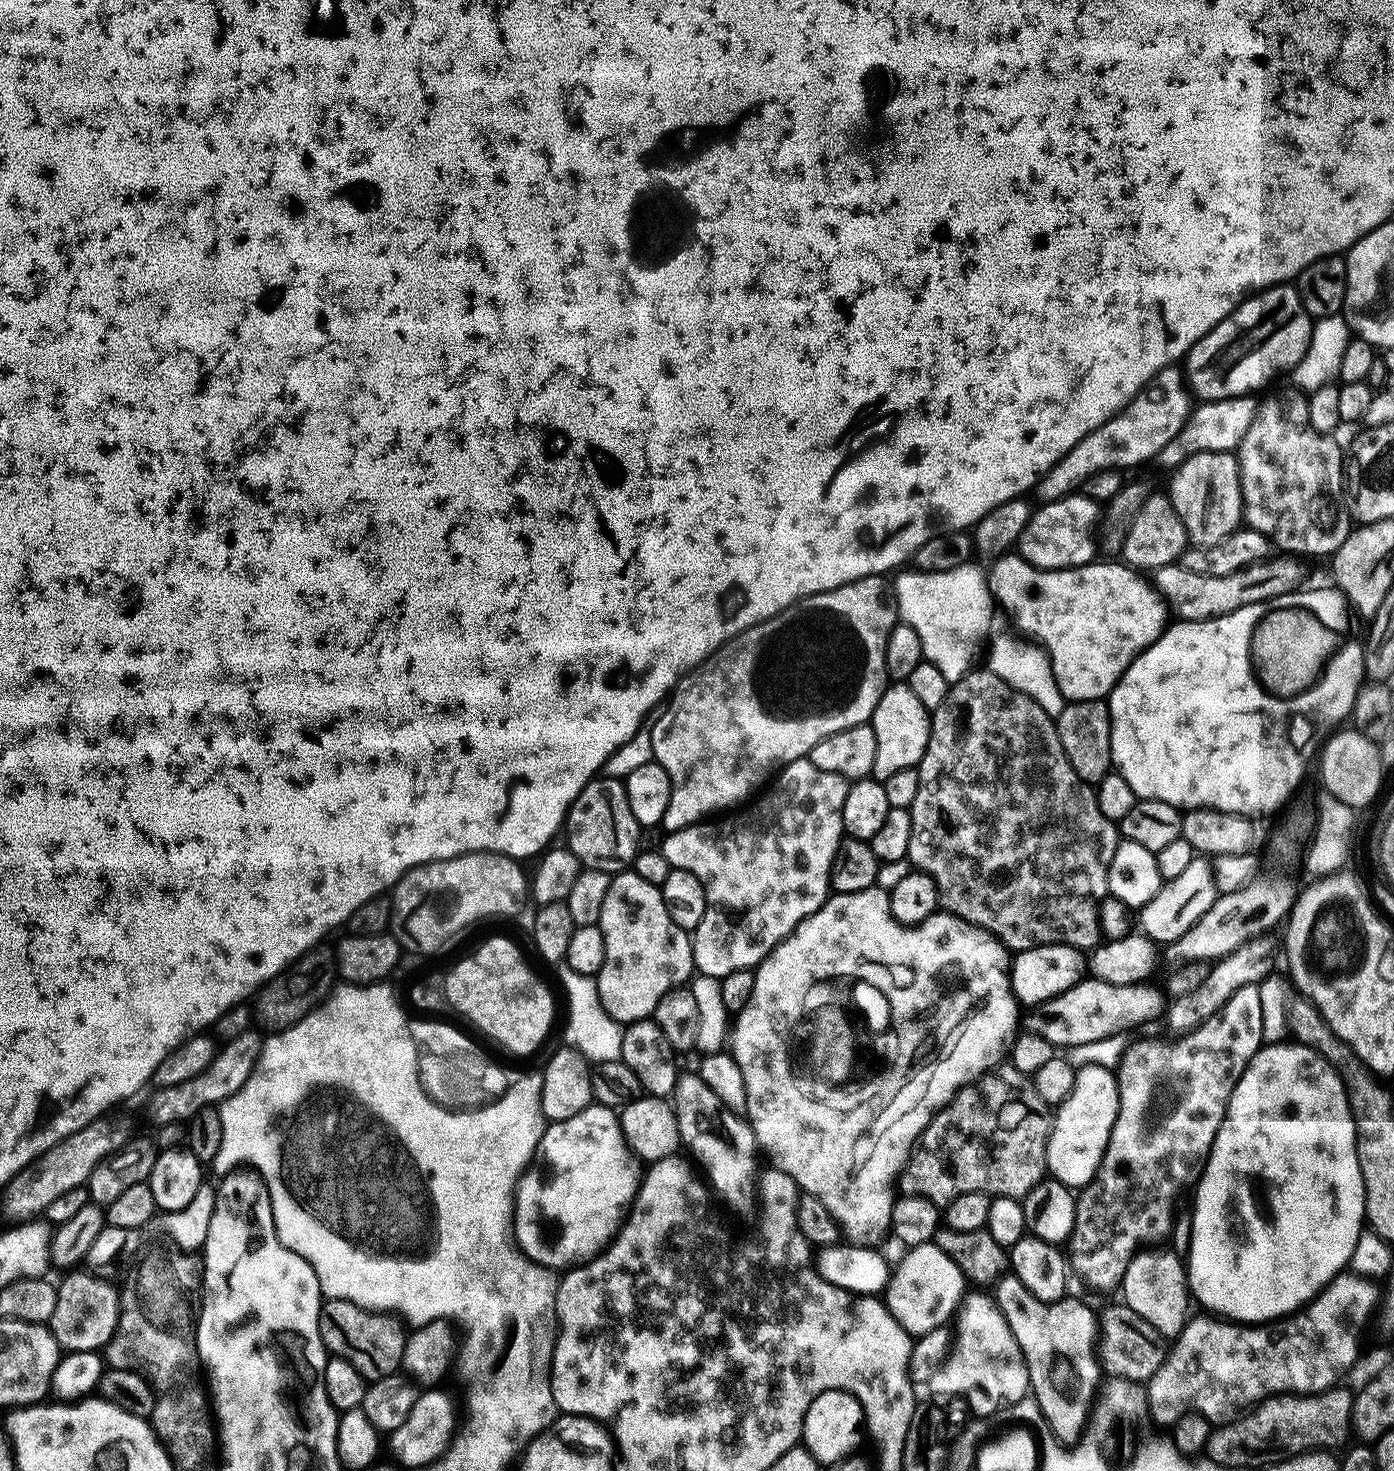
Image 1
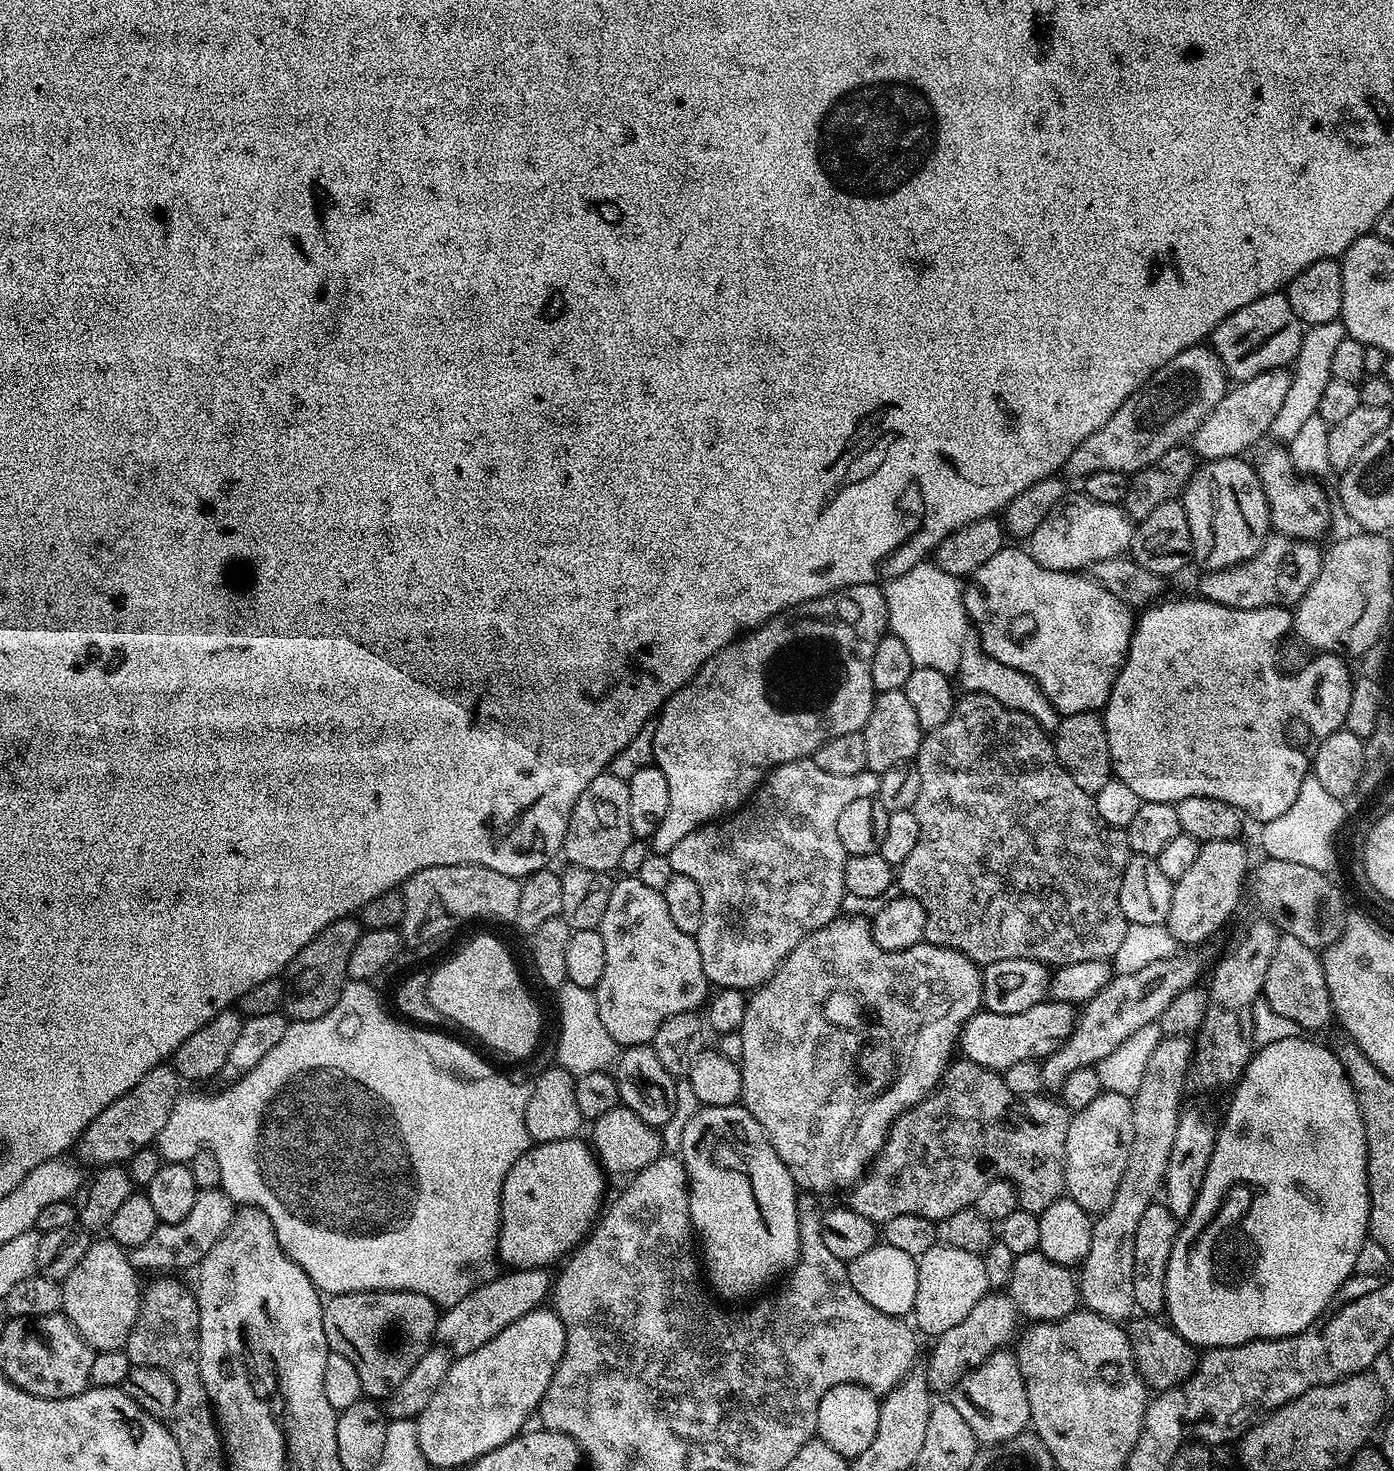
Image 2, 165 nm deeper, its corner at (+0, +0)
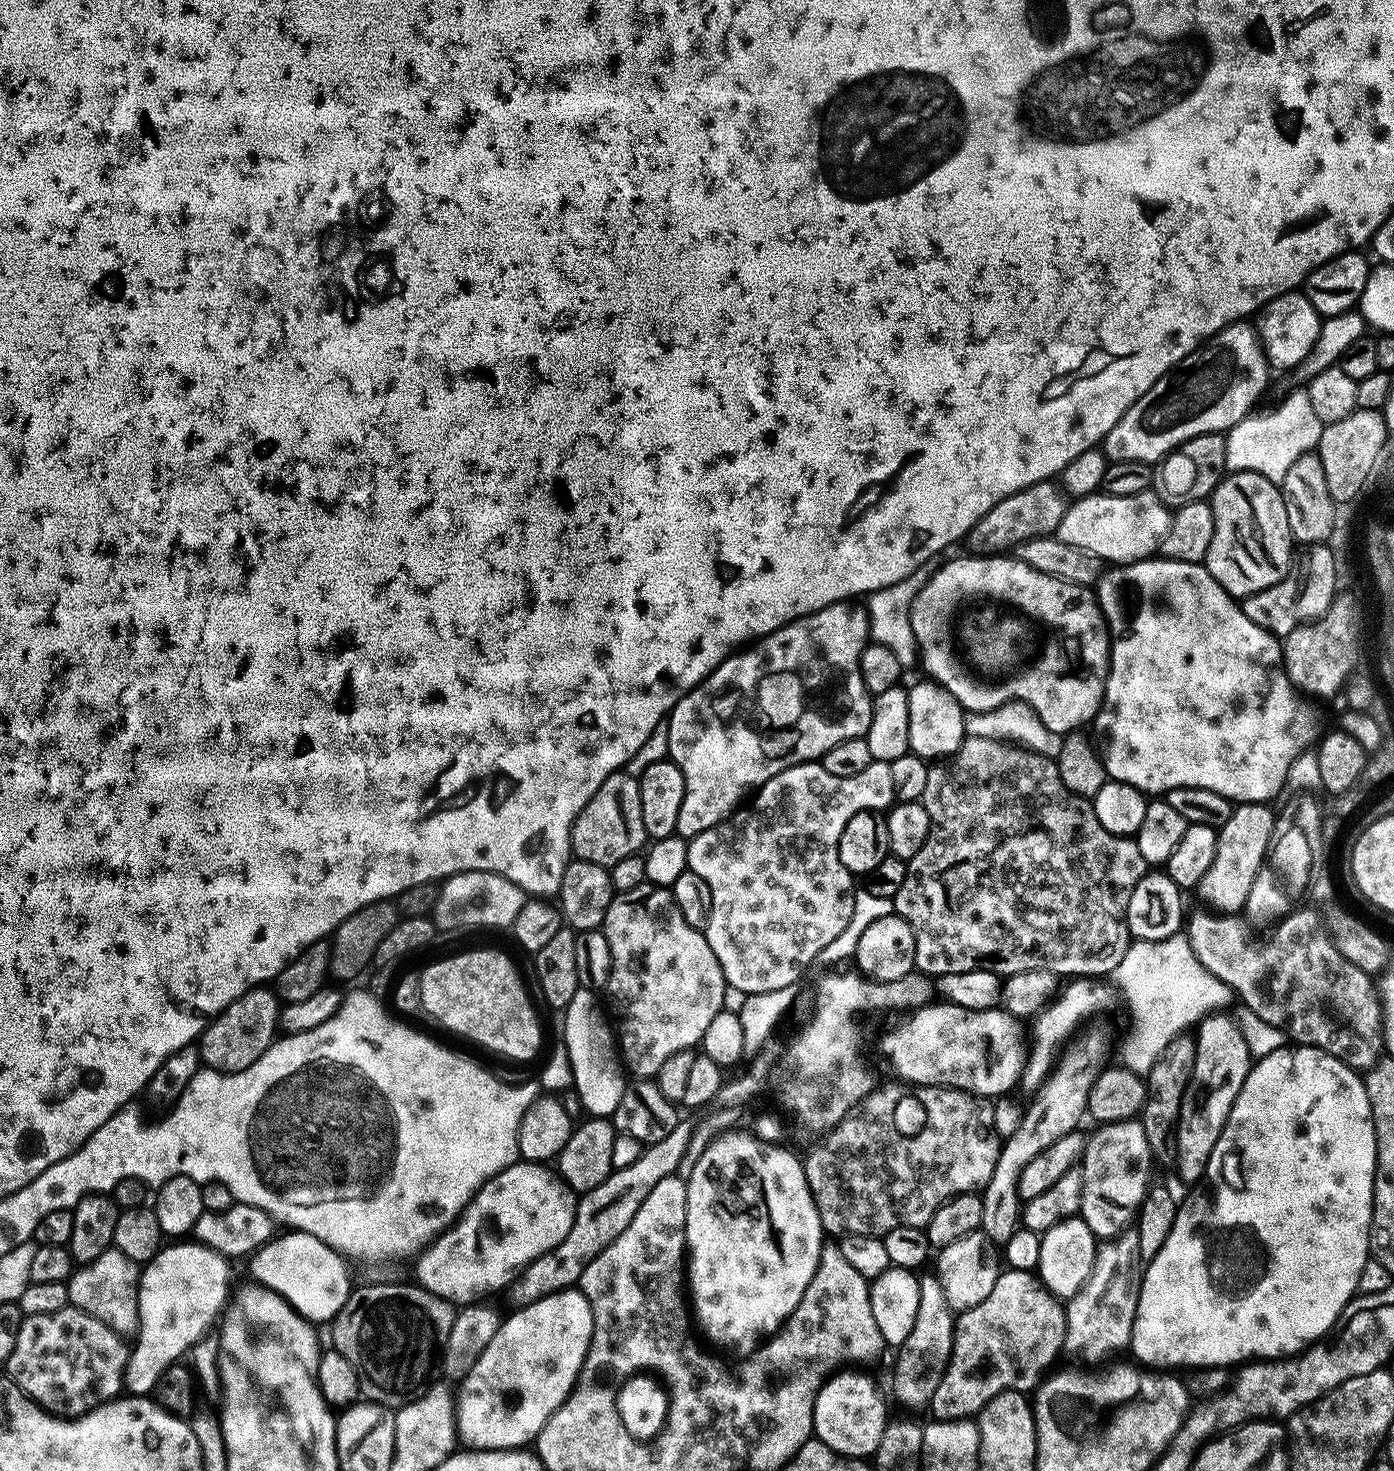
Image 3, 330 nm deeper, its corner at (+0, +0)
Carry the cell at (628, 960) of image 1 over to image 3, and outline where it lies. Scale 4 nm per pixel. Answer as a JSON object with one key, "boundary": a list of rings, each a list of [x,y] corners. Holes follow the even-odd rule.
{"boundary":[[[645,882],[638,885],[634,890],[616,892],[610,902],[610,906],[606,910],[602,931],[606,942],[610,942],[610,954],[612,955],[612,969],[610,970],[606,995],[608,995],[609,1002],[612,1003],[612,1012],[616,1015],[614,1035],[618,1041],[618,1051],[629,1073],[636,1072],[632,1074],[640,1078],[655,1077],[656,1071],[660,1069],[662,1062],[666,1062],[666,1058],[670,1054],[680,1052],[683,1048],[693,1049],[703,1041],[706,1034],[706,1026],[710,1026],[714,1014],[718,1014],[725,1007],[724,988],[726,989],[726,981],[724,979],[724,971],[718,962],[718,958],[714,958],[714,950],[710,950],[710,942],[707,935],[701,929],[690,926],[690,922],[686,922],[686,918],[682,918],[682,910],[678,910],[676,900],[669,889],[654,884]]]}

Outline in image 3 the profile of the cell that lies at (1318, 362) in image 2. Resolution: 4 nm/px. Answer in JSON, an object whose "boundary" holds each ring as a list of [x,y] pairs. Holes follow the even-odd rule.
{"boundary":[[[1307,391],[1292,392],[1277,406],[1272,416],[1262,420],[1245,419],[1227,433],[1226,469],[1233,473],[1257,472],[1271,480],[1283,482],[1286,470],[1290,470],[1300,456],[1319,445],[1323,429],[1318,414],[1314,414],[1314,406],[1310,406]]]}

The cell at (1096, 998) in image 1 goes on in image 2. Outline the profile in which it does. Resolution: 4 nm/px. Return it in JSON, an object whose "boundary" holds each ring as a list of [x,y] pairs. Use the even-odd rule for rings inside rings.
{"boundary":[[[1045,999],[1038,1006],[1030,1006],[1030,1010],[1022,1010],[1022,1014],[994,1014],[987,1010],[981,1010],[971,1016],[964,1023],[964,1029],[960,1032],[958,1048],[963,1059],[993,1070],[1003,1070],[1014,1066],[1014,1062],[1026,1062],[1027,1060],[1043,1061],[1045,1056],[1056,1052],[1064,1043],[1069,1034],[1074,1030],[1078,1012],[1071,1004],[1059,1004],[1057,1000]]]}

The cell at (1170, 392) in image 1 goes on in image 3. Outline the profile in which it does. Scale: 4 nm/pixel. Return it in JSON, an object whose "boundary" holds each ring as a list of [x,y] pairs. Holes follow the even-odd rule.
{"boundary":[[[1244,322],[1229,324],[1195,348],[1189,356],[1182,358],[1182,362],[1178,362],[1171,372],[1162,374],[1162,378],[1158,378],[1158,382],[1154,382],[1154,386],[1150,386],[1150,390],[1146,390],[1146,394],[1142,394],[1142,398],[1126,410],[1126,414],[1122,414],[1122,418],[1104,437],[1102,452],[1109,461],[1129,460],[1152,466],[1190,438],[1211,432],[1227,433],[1245,419],[1246,412],[1268,382],[1268,372],[1270,365],[1264,359],[1263,349],[1253,329]]]}

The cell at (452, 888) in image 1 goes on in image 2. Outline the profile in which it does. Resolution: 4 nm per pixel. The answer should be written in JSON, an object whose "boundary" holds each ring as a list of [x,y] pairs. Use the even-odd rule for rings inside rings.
{"boundary":[[[451,864],[418,870],[418,874],[404,881],[402,891],[406,914],[402,914],[398,931],[405,945],[424,944],[479,916],[512,922],[522,912],[521,881],[515,876],[498,874],[498,870],[484,868],[481,864]]]}

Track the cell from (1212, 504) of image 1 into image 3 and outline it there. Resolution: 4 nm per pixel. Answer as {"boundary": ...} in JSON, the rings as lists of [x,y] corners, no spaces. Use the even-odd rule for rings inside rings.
{"boundary":[[[1238,472],[1225,475],[1220,485],[1210,493],[1214,532],[1210,538],[1208,553],[1203,563],[1209,574],[1222,585],[1233,598],[1252,596],[1255,592],[1274,585],[1284,576],[1293,559],[1294,541],[1288,521],[1289,503],[1281,485],[1257,472]]]}

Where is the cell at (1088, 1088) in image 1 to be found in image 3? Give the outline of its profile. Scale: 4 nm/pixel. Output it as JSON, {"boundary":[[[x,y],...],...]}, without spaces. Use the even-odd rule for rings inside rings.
{"boundary":[[[1139,1119],[1115,1120],[1112,1124],[1100,1124],[1097,1129],[1092,1137],[1087,1137],[1078,1168],[1082,1178],[1078,1215],[1098,1238],[1112,1238],[1120,1224],[1133,1217],[1133,1210],[1143,1200],[1152,1152]]]}

